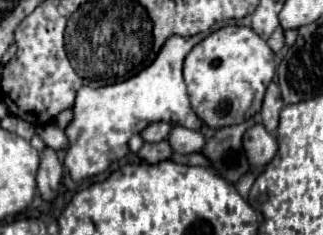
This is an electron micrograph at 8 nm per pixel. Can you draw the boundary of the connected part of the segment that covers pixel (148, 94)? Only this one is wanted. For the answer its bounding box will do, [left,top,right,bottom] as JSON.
[63,35,203,181]

